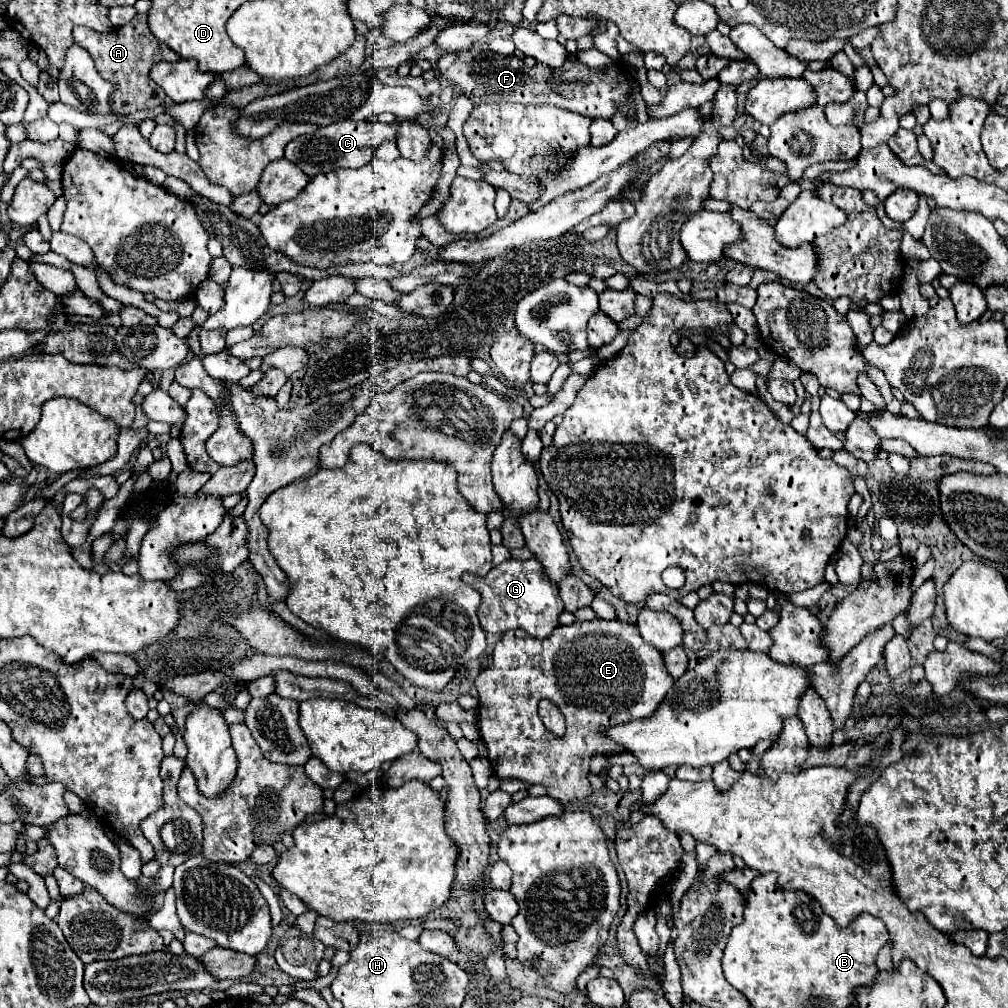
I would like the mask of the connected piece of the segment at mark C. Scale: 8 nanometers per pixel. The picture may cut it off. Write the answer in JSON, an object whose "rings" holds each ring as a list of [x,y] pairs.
{"rings":[[[341,121],[327,127],[319,127],[313,135],[301,135],[287,143],[285,159],[301,167],[305,175],[315,177],[319,173],[329,173],[341,167],[363,167],[375,153],[375,147],[385,139],[395,139],[397,131],[391,125],[373,123],[373,121]]]}

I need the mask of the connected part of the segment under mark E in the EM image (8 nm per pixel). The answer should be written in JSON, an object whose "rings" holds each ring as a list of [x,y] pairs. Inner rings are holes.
{"rings":[[[593,619],[585,623],[573,623],[567,627],[557,627],[547,639],[533,639],[529,633],[515,629],[507,631],[501,641],[495,645],[491,655],[491,665],[485,667],[477,679],[475,687],[481,699],[481,717],[477,727],[481,739],[489,747],[489,761],[499,779],[521,779],[529,783],[539,783],[547,787],[547,795],[567,803],[575,799],[585,799],[591,795],[591,785],[587,779],[589,761],[595,753],[611,755],[619,753],[615,741],[601,735],[603,729],[621,725],[633,719],[649,717],[657,711],[667,691],[673,687],[673,677],[665,671],[663,655],[645,643],[635,625],[623,623],[619,619]],[[541,699],[553,701],[567,721],[565,737],[557,739],[551,731],[545,729],[537,713],[537,703]]]}

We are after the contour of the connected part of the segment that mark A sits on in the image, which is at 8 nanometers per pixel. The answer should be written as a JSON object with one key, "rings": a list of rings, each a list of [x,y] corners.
{"rings":[[[135,15],[127,25],[111,29],[109,33],[95,33],[89,27],[75,26],[73,37],[76,43],[93,55],[99,75],[113,83],[113,99],[111,99],[113,111],[129,115],[141,109],[155,109],[163,105],[165,93],[161,91],[161,87],[153,83],[153,79],[149,79],[149,71],[161,61],[175,63],[181,57],[165,43],[157,41],[157,37],[147,27],[145,15]]]}

